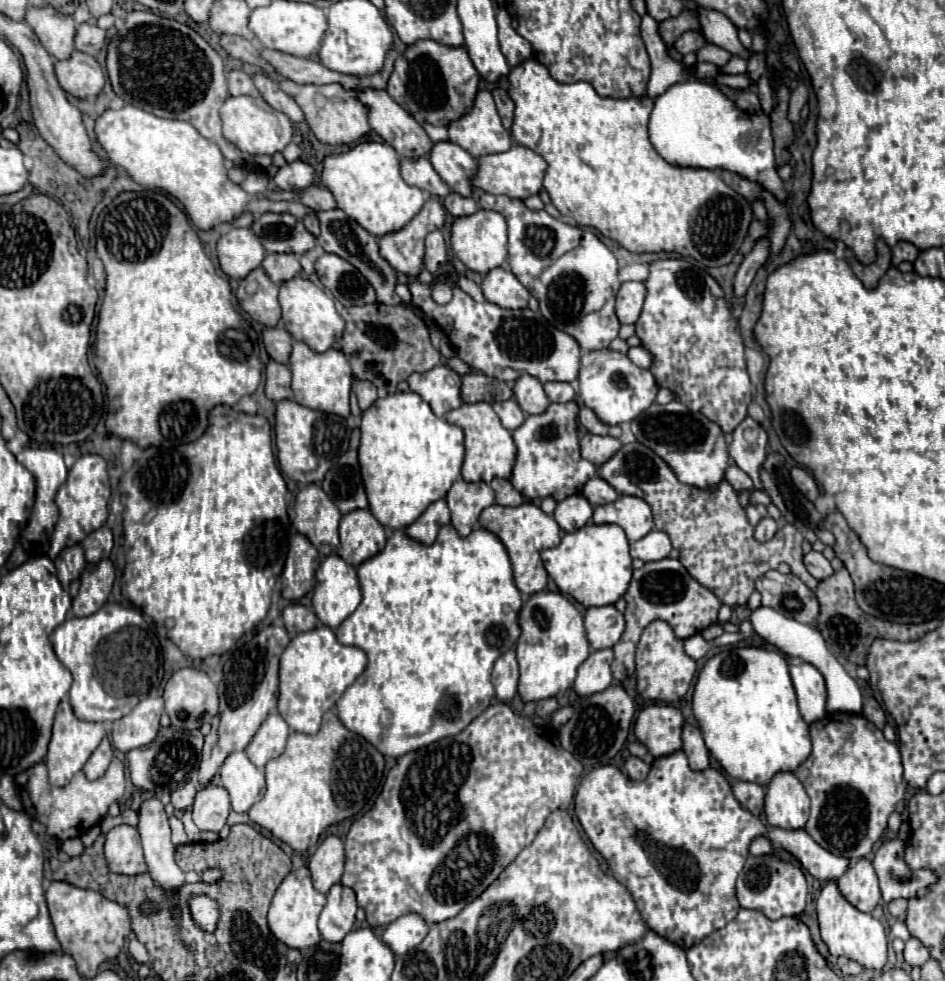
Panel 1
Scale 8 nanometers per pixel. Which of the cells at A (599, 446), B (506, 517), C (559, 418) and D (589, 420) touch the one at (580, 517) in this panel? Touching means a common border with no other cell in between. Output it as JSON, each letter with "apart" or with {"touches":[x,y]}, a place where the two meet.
{"A":"apart","B":{"touches":[557,523]},"C":{"touches":[568,497]},"D":"apart"}

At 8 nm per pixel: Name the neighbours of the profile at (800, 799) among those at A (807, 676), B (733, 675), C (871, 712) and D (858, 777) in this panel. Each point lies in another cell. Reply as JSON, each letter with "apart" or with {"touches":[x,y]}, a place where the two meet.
{"A":"apart","B":{"touches":[775,775]},"C":"apart","D":{"touches":[807,795]}}

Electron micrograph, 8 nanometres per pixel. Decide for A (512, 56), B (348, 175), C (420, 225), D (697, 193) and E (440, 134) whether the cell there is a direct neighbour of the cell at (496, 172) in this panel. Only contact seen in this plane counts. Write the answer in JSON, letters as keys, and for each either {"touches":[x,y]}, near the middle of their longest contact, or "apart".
{"A":"apart","B":"apart","C":"apart","D":{"touches":[539,155]},"E":"apart"}

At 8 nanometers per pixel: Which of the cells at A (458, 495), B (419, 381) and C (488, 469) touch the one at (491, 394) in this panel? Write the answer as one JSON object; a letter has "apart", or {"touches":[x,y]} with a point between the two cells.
{"A":"apart","B":{"touches":[460,390]},"C":{"touches":[478,401]}}

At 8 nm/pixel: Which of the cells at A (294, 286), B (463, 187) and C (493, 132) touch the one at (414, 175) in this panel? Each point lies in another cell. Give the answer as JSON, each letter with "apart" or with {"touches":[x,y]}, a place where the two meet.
{"A":"apart","B":{"touches":[439,174]},"C":"apart"}

